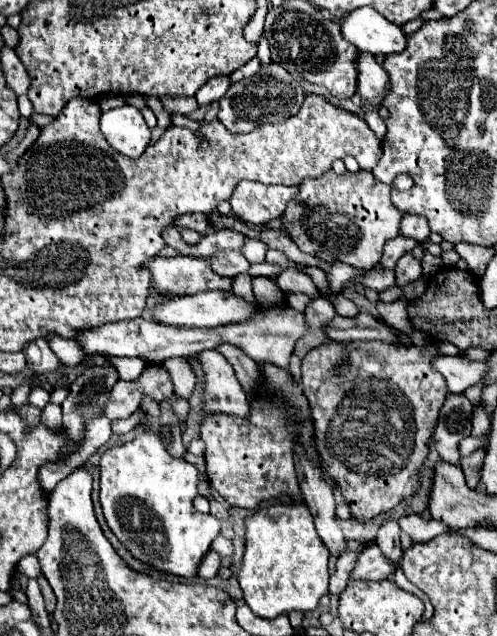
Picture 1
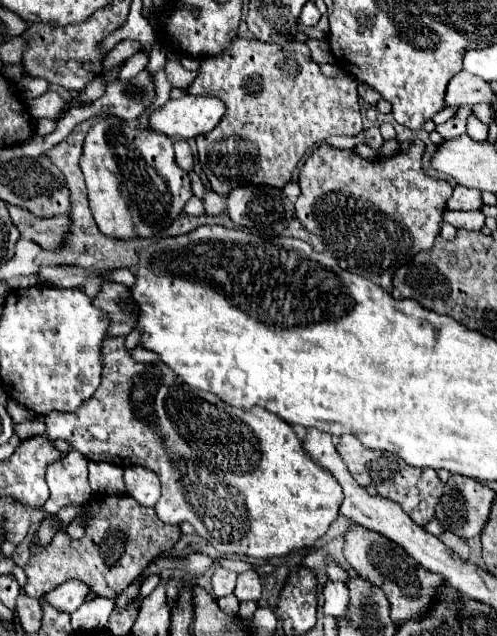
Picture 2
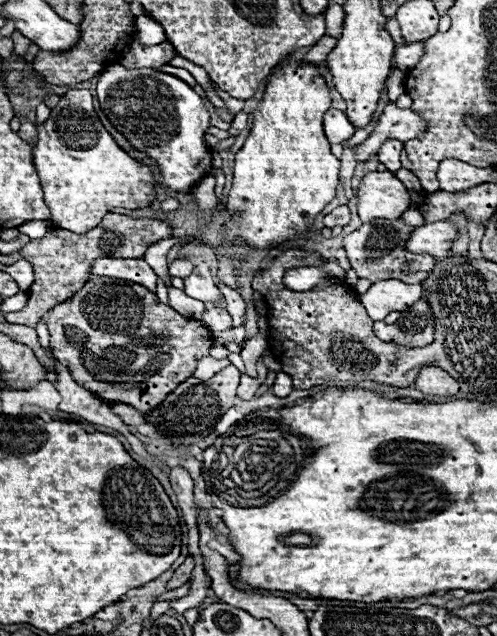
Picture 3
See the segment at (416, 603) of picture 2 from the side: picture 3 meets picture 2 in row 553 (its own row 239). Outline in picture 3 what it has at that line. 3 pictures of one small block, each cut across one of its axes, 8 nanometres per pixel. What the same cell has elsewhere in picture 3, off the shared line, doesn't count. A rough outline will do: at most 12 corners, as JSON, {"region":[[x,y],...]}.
{"region":[[372,220],[344,238],[358,278],[420,284],[432,256],[404,250],[410,226]]}

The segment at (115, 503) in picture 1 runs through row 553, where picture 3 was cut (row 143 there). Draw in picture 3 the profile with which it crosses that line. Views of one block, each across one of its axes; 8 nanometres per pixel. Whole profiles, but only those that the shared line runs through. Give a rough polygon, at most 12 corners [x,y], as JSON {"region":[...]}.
{"region":[[108,66],[100,108],[188,194],[212,168],[210,112],[154,68]]}

